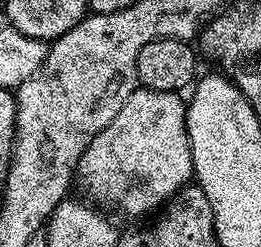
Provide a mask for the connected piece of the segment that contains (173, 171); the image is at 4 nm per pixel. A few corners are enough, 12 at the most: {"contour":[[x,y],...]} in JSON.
{"contour":[[135,88],[77,183],[142,216],[191,183],[187,101]]}

